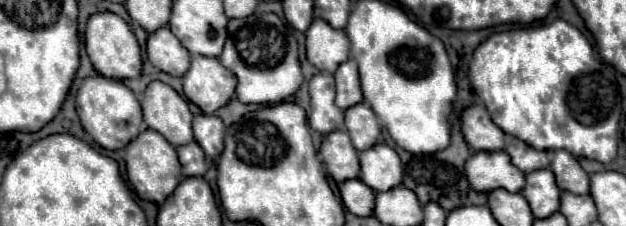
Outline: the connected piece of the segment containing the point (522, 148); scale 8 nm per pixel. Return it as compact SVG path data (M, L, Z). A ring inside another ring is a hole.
M507 137L505 151L509 153L513 165L519 167L523 173L529 173L529 171L537 171L537 169L549 167L549 155L547 155L545 151L533 149L531 145L527 145L527 143L521 141L521 139Z

